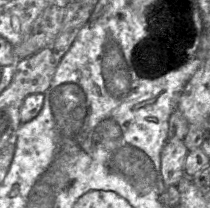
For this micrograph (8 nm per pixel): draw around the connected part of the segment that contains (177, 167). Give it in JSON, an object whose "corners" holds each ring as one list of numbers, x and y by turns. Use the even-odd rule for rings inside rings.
{"corners":[[171,139,165,143,161,152,161,174,166,188,177,186,185,176,184,164,188,152,183,140]]}

